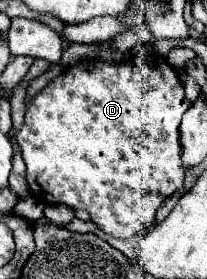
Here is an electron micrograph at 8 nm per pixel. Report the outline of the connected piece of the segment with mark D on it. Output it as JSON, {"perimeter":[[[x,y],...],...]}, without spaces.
{"perimeter":[[[147,53],[147,61],[135,59],[123,65],[115,65],[115,63],[105,63],[99,59],[81,59],[79,63],[71,65],[69,69],[65,69],[59,77],[55,77],[53,81],[49,81],[29,103],[27,111],[25,111],[25,121],[21,125],[21,129],[17,131],[17,143],[23,151],[23,161],[27,165],[27,183],[29,183],[29,191],[39,197],[41,201],[49,203],[49,205],[67,205],[71,209],[83,209],[91,215],[91,221],[107,235],[117,237],[117,239],[129,239],[135,235],[141,235],[145,229],[149,229],[155,223],[155,213],[161,207],[161,203],[165,201],[165,197],[169,197],[173,191],[183,187],[185,181],[185,169],[181,163],[181,141],[179,141],[179,123],[183,113],[187,111],[187,107],[191,105],[191,101],[185,97],[185,89],[181,83],[179,73],[167,63],[167,59],[159,53]]]}

